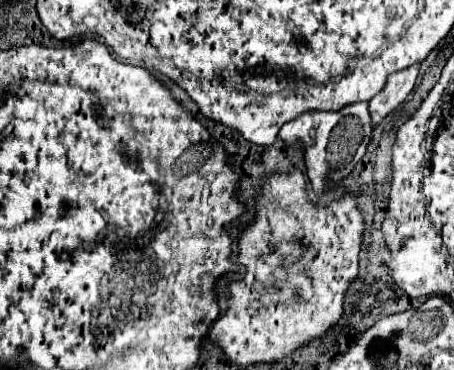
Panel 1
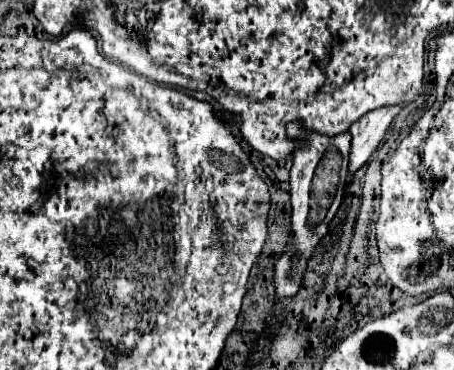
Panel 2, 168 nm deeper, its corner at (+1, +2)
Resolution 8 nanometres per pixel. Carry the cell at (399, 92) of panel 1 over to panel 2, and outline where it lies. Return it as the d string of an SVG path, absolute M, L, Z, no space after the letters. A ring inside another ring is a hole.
M399 103L393 107L381 107L377 111L365 113L357 123L349 127L353 135L353 147L349 155L349 175L353 175L371 157L375 147L381 143L389 123L399 111L401 111Z

